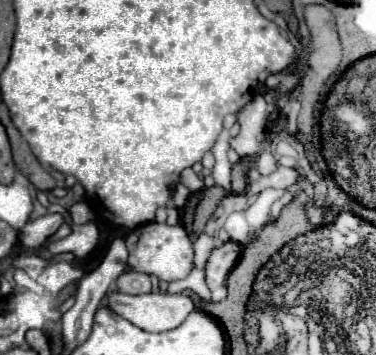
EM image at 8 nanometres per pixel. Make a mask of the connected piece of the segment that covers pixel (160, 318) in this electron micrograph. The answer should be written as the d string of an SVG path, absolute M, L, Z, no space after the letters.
M108 293L108 307L126 317L130 323L144 331L170 331L178 327L188 313L194 311L194 303L188 295L172 295L172 293L144 293L144 295L128 295L128 293Z

